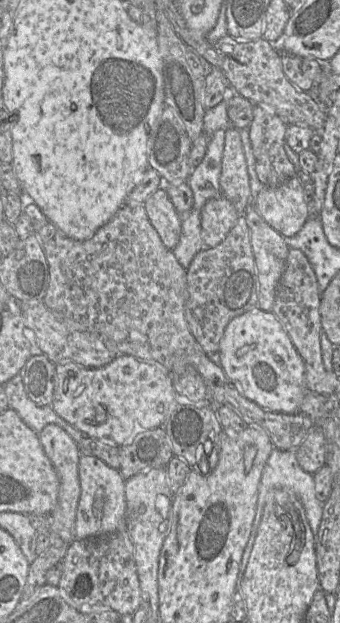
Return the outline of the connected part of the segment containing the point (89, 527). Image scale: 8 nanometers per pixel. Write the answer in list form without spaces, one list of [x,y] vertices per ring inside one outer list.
[[[81,454],[78,473],[81,494],[74,526],[76,539],[84,539],[126,530],[126,480],[120,471],[108,466],[99,458]]]

